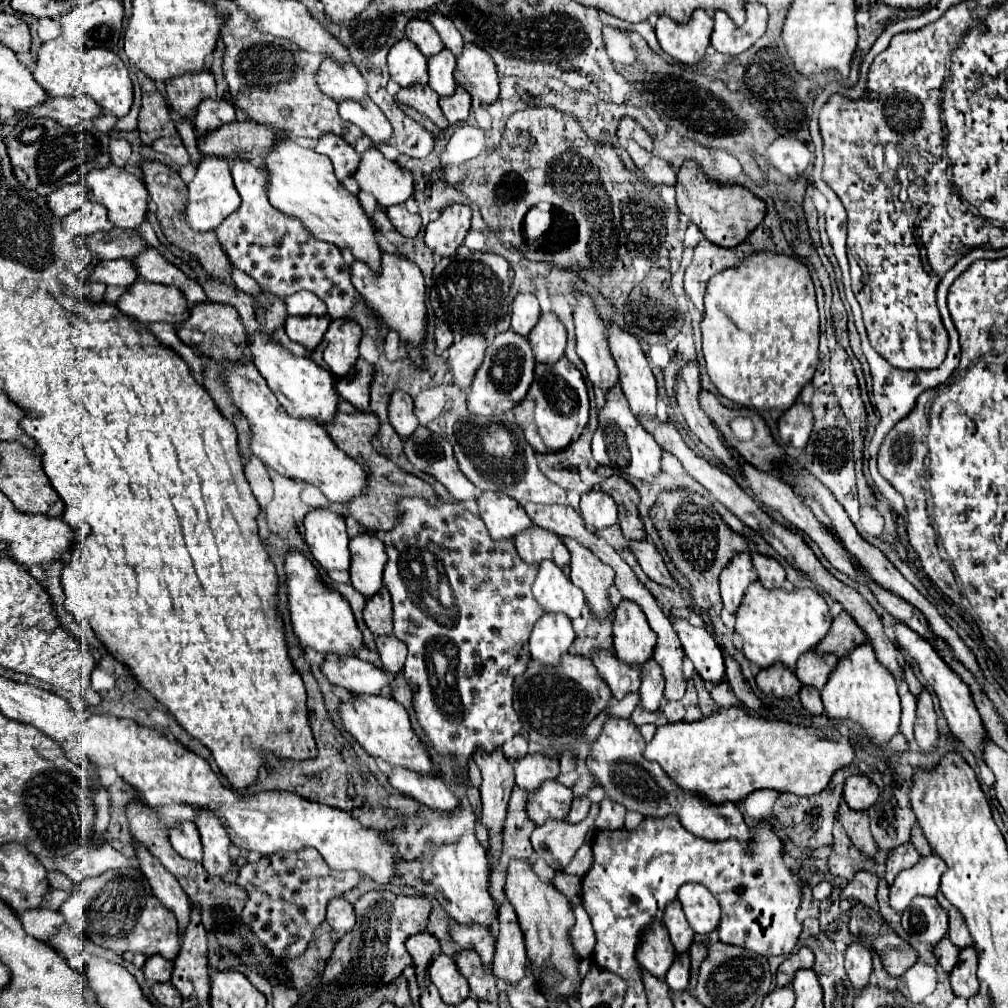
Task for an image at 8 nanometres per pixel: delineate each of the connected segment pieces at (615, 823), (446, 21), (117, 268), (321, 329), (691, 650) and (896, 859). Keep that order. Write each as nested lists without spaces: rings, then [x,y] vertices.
[[[604,798],[600,802],[600,812],[596,816],[596,830],[616,830],[616,828],[624,828],[624,814],[626,808],[620,806],[618,802],[612,802],[608,798]]]
[[[428,14],[428,22],[436,28],[436,32],[440,34],[444,46],[448,50],[452,50],[454,56],[458,56],[462,52],[464,46],[464,38],[460,36],[460,32],[456,30],[454,22],[450,18],[444,18],[444,14]]]
[[[102,260],[96,270],[92,272],[92,282],[122,282],[122,284],[110,284],[110,286],[132,286],[136,282],[136,270],[132,270],[132,260]]]
[[[288,316],[284,330],[292,342],[298,342],[306,346],[308,350],[314,350],[320,342],[330,324],[330,318],[320,316],[320,318],[296,318]]]
[[[670,616],[670,622],[682,640],[686,656],[694,662],[696,672],[706,682],[720,682],[724,680],[724,658],[722,650],[706,630],[704,624],[690,624],[686,618]]]
[[[906,842],[906,844],[900,844],[898,848],[894,848],[886,860],[886,882],[892,884],[900,870],[914,866],[918,860],[920,860],[920,854],[912,842]]]

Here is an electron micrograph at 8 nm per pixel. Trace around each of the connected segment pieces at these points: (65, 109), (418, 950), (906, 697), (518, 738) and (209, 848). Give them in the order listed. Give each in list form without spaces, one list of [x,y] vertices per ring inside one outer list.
[[[48,98],[46,104],[28,110],[28,112],[18,112],[20,116],[32,114],[32,116],[48,116],[56,120],[62,126],[78,126],[82,120],[94,120],[100,116],[100,106],[92,102],[92,98]]]
[[[420,932],[412,938],[408,938],[406,948],[414,960],[414,968],[416,968],[416,978],[418,982],[424,986],[428,984],[428,966],[432,964],[432,960],[440,954],[440,944],[438,940],[430,934],[430,932]]]
[[[898,682],[898,692],[902,698],[902,724],[900,732],[906,736],[908,742],[914,742],[914,720],[916,720],[916,698],[910,694],[906,682]]]
[[[516,734],[512,740],[504,742],[502,752],[504,752],[506,758],[518,760],[518,758],[522,758],[522,756],[528,754],[528,748],[530,748],[530,746],[528,746],[528,740],[526,740],[522,734]]]
[[[200,810],[200,818],[196,818],[196,826],[200,830],[200,838],[202,838],[202,846],[204,846],[204,868],[210,872],[210,878],[220,878],[230,870],[230,838],[224,832],[224,826],[220,822],[220,818],[216,818],[216,814],[212,814],[210,810]]]

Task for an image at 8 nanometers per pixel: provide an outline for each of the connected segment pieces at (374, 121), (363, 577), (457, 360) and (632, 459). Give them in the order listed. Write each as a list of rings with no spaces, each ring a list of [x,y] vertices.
[[[346,98],[344,102],[338,102],[338,110],[344,120],[362,128],[362,132],[372,138],[374,144],[386,142],[392,134],[390,122],[370,98],[364,98],[364,102],[352,102]]]
[[[370,532],[350,538],[350,582],[366,598],[374,596],[382,586],[386,566],[384,544]]]
[[[464,334],[448,348],[448,366],[454,374],[454,384],[468,388],[480,362],[484,360],[486,338],[480,334]]]
[[[616,384],[606,396],[604,406],[598,412],[598,428],[592,436],[592,456],[602,466],[612,466],[620,472],[626,472],[626,476],[646,480],[650,476],[660,474],[660,456],[662,448],[656,444],[652,434],[644,430],[644,426],[636,420],[636,416],[630,412],[630,406],[624,398],[624,392],[620,390],[620,384]]]

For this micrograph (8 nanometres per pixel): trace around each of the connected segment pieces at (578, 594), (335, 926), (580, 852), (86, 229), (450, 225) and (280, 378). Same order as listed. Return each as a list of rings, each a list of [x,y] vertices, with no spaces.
[[[548,560],[540,564],[532,592],[546,612],[562,612],[570,620],[580,616],[580,610],[586,602],[582,590],[574,586],[554,562]]]
[[[334,898],[332,902],[328,902],[326,922],[332,926],[332,930],[334,930],[336,934],[342,934],[342,932],[352,930],[354,922],[356,922],[352,904],[346,902],[344,898]]]
[[[583,844],[576,852],[573,861],[565,868],[565,872],[571,875],[584,877],[593,863],[592,848],[589,844]]]
[[[84,202],[80,210],[72,210],[72,214],[62,218],[62,226],[72,234],[96,234],[102,230],[112,230],[112,222],[106,216],[104,206],[94,202]]]
[[[450,204],[442,210],[440,218],[426,226],[426,244],[434,254],[452,256],[456,248],[464,242],[470,230],[472,210],[466,204]]]
[[[256,334],[256,340],[250,344],[250,352],[254,354],[258,372],[266,378],[278,402],[292,418],[310,418],[316,420],[320,426],[334,420],[340,396],[336,394],[336,378],[328,370],[316,366],[312,358],[294,356],[286,346],[272,342],[266,334]]]

